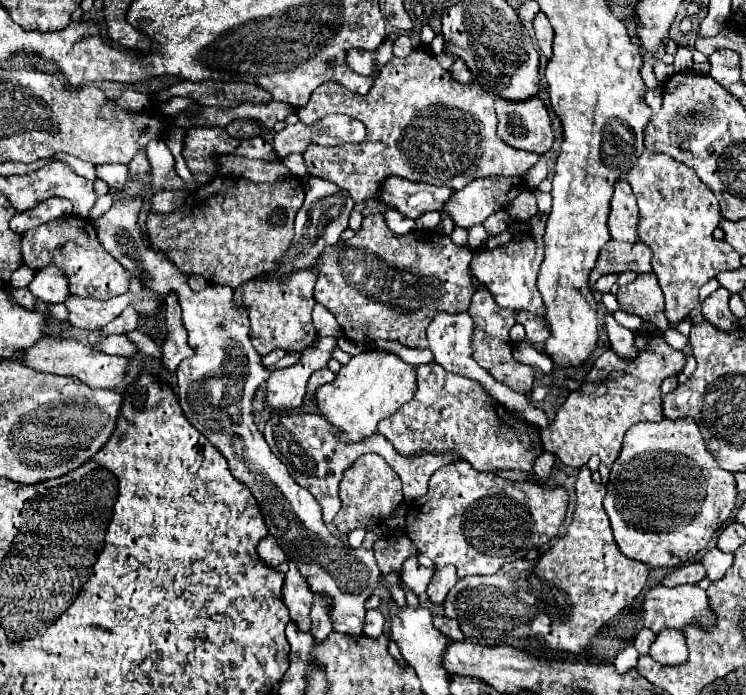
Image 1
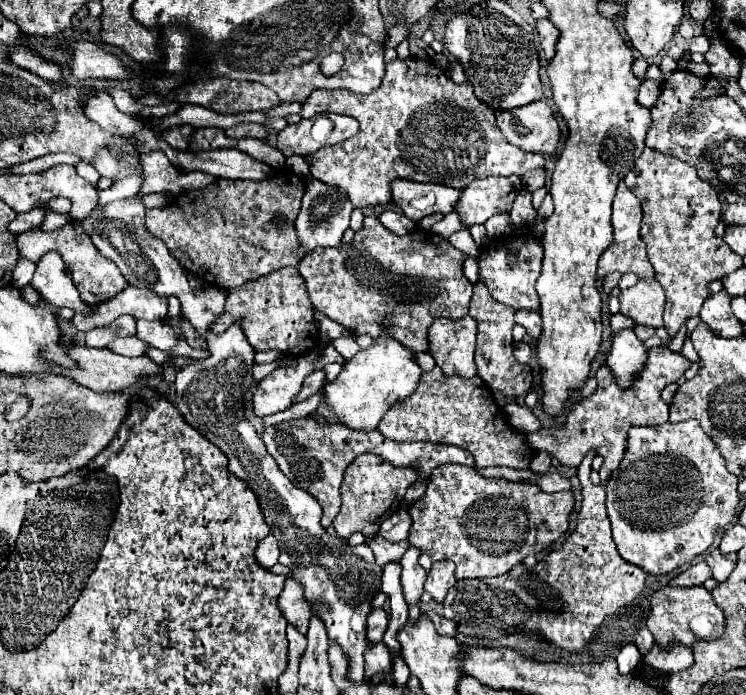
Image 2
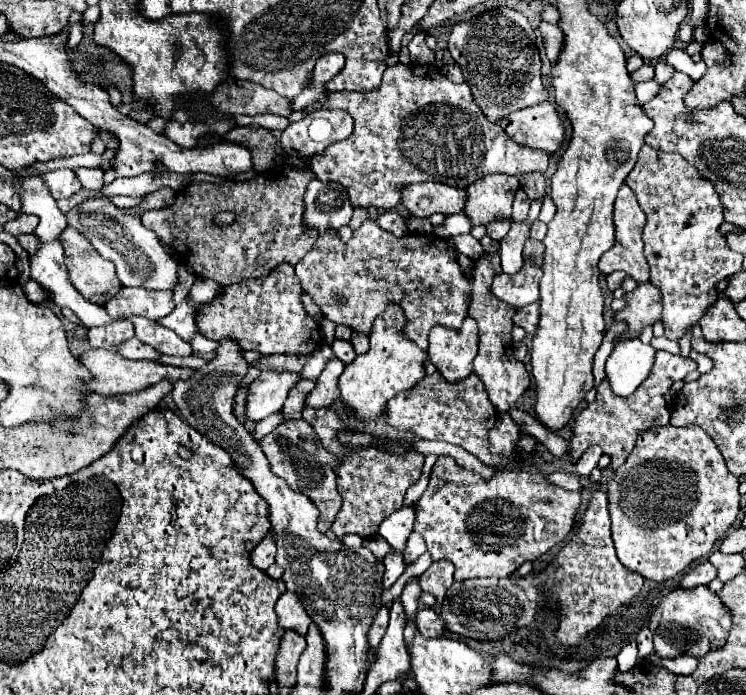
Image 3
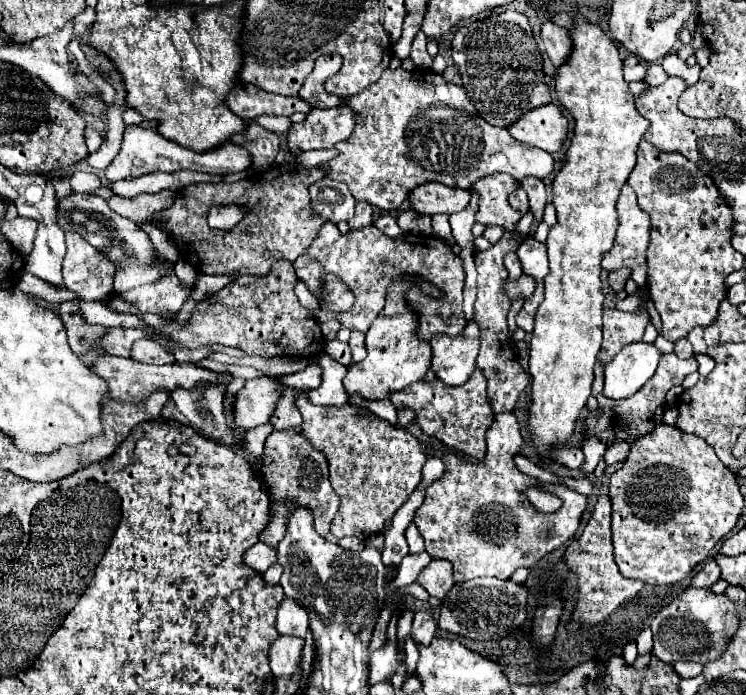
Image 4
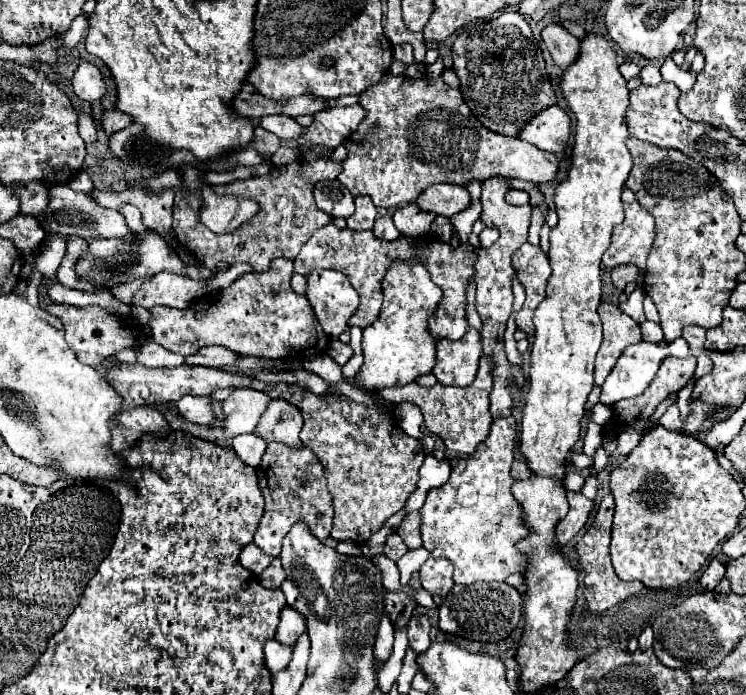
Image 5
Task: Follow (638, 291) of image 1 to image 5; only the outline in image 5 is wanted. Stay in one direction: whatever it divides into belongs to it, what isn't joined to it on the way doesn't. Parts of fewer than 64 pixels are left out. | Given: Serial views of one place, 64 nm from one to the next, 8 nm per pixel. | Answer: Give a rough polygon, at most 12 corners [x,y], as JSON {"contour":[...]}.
{"contour":[[612,302],[600,304],[604,342],[598,386],[626,346],[642,340],[640,324]]}

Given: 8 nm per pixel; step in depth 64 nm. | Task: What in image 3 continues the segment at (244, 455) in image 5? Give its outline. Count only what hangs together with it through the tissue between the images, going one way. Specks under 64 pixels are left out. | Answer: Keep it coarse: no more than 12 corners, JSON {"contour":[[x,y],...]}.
{"contour":[[284,412],[260,420],[254,436],[260,440],[284,422]]}

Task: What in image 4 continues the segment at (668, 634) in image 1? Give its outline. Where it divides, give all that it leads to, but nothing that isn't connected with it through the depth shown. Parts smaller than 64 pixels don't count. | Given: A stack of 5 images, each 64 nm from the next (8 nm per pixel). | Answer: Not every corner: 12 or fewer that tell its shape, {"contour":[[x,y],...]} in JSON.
{"contour":[[676,662],[672,668],[680,678],[694,678],[702,672],[696,662]]}

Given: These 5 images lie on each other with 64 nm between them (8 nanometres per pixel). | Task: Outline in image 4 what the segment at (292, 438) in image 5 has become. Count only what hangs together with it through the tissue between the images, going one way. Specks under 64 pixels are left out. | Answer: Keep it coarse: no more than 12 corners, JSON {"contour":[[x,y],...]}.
{"contour":[[288,386],[270,418],[274,430],[300,428],[296,396],[304,388]]}

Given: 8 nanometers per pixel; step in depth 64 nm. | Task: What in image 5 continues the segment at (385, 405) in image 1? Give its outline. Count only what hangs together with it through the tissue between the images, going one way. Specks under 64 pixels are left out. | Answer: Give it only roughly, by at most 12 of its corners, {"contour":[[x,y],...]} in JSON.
{"contour":[[392,262],[352,386],[374,394],[434,368],[442,298],[418,262]]}

